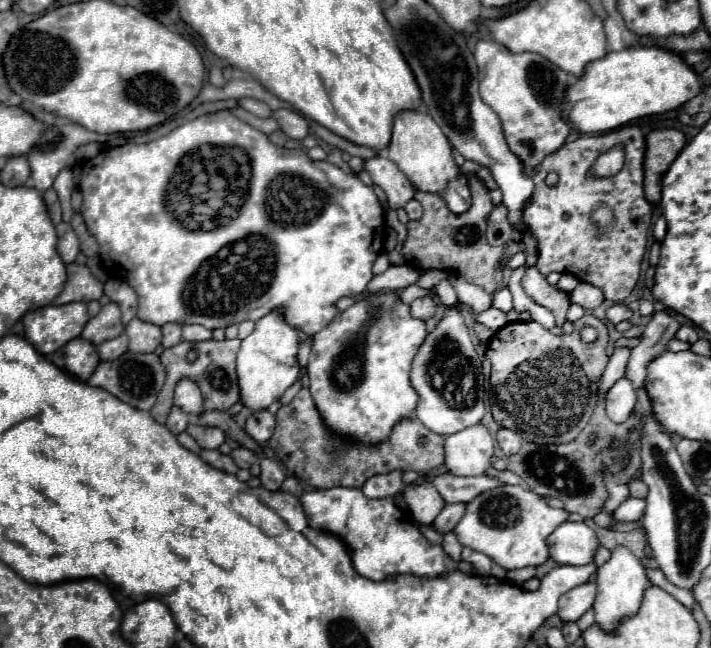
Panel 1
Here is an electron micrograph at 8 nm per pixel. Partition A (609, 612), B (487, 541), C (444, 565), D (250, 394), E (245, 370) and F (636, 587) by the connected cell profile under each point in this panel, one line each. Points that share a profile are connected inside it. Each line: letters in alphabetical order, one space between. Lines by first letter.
A F
B
C
D E

